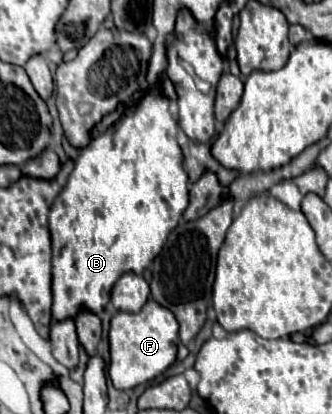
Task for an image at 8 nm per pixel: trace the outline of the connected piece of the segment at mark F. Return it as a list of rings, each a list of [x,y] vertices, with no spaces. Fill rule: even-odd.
[[[147,300],[139,314],[123,314],[117,312],[111,318],[109,328],[109,378],[115,388],[129,390],[155,376],[163,374],[177,356],[177,342],[179,342],[179,324],[169,310],[163,310],[155,300]]]

